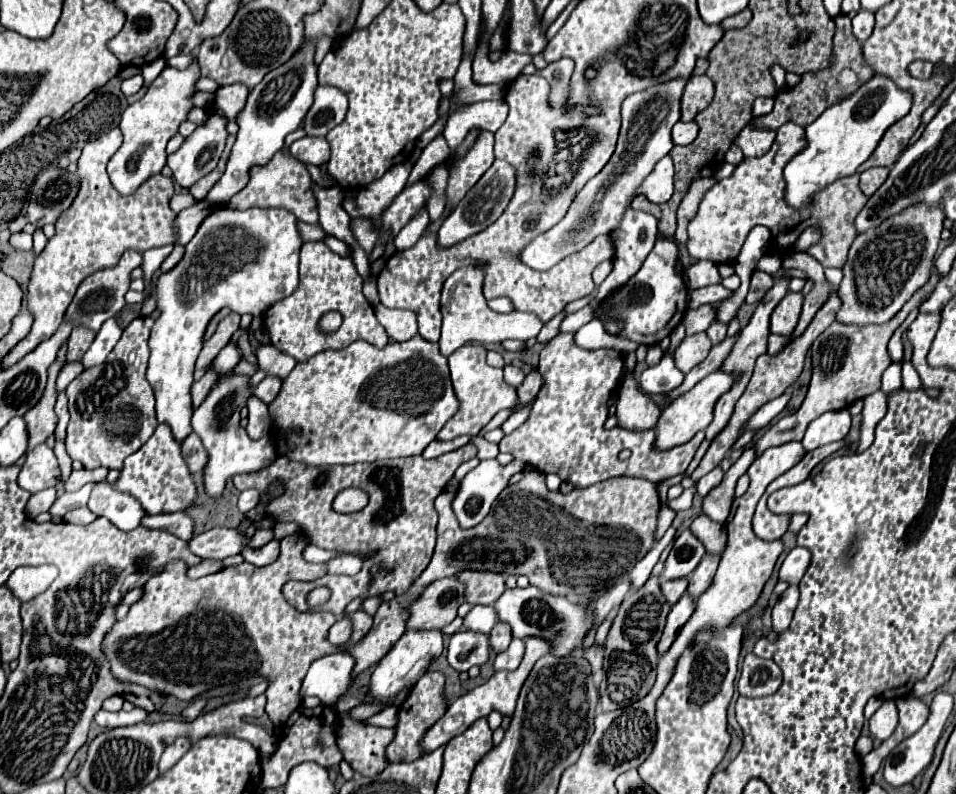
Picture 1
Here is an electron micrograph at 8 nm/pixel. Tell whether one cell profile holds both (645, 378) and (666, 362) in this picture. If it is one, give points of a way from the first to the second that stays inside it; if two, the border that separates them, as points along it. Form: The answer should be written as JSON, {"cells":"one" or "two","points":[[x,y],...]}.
{"cells":"one","points":[[655,373]]}

